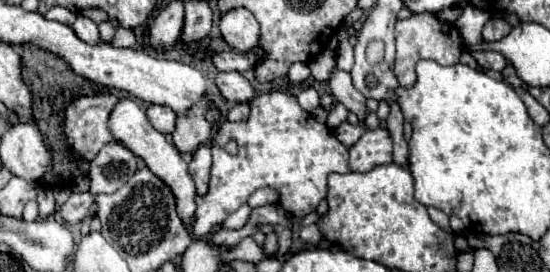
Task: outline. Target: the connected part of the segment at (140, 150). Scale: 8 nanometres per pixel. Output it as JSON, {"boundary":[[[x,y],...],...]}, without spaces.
{"boundary":[[[122,99],[112,115],[110,115],[110,131],[114,135],[116,141],[124,143],[134,155],[142,157],[144,163],[148,165],[148,169],[156,175],[156,177],[162,177],[162,181],[166,181],[166,185],[170,185],[170,191],[174,193],[176,197],[176,209],[178,209],[178,215],[182,219],[182,223],[186,225],[188,231],[192,231],[194,227],[194,215],[196,215],[196,189],[194,189],[194,181],[190,181],[190,173],[186,173],[186,161],[182,159],[182,155],[176,151],[176,147],[172,143],[166,141],[166,137],[162,133],[158,133],[150,121],[146,119],[146,111],[136,105],[134,101],[130,99]]]}

